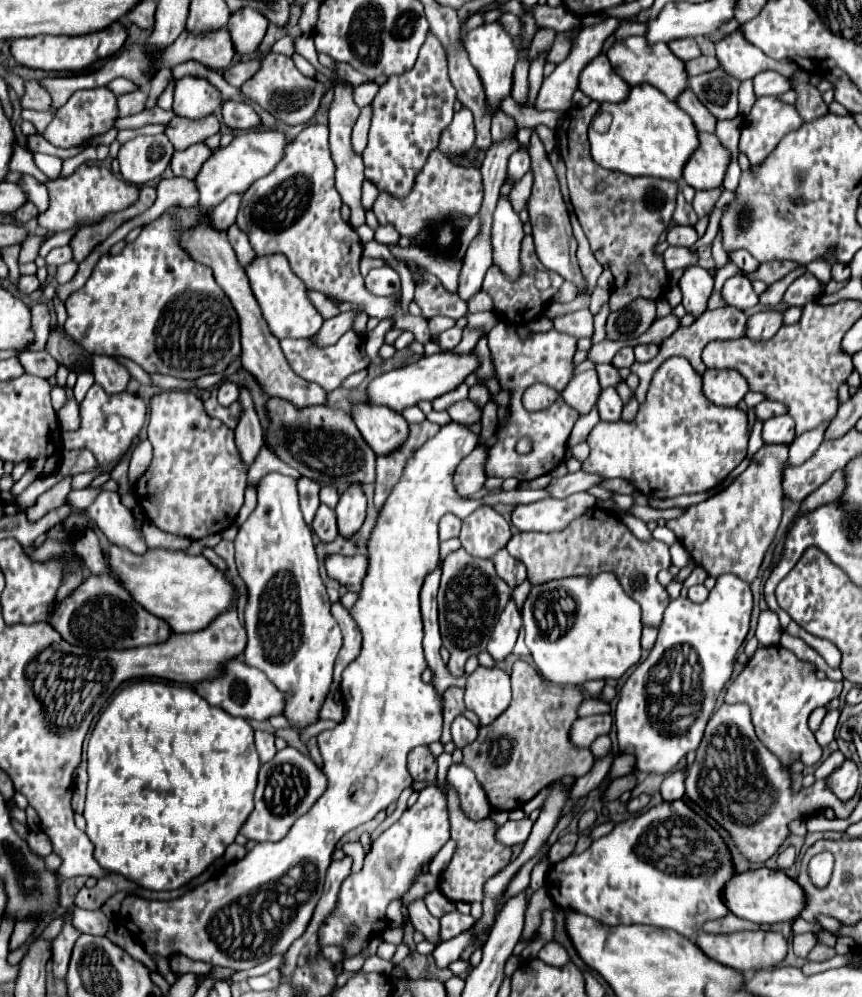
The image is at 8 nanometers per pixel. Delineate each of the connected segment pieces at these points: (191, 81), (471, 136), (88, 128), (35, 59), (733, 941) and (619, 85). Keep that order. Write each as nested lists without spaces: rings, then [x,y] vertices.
[[[185,76],[175,84],[173,112],[185,118],[205,118],[221,106],[221,92],[205,78]]]
[[[461,108],[455,112],[453,122],[443,130],[439,152],[445,154],[453,164],[457,164],[461,158],[465,158],[475,148],[475,126],[473,126],[473,114],[467,108]]]
[[[91,88],[91,90],[79,90],[75,92],[65,106],[61,106],[53,118],[53,122],[47,126],[43,136],[57,148],[71,148],[79,146],[83,140],[103,134],[113,126],[113,120],[117,118],[117,104],[115,94],[107,88]]]
[[[113,22],[111,26],[83,34],[83,36],[35,36],[35,38],[17,38],[11,40],[11,54],[21,66],[39,68],[39,70],[59,70],[59,72],[79,72],[95,64],[97,60],[105,60],[117,54],[127,42],[127,28],[121,22]]]
[[[757,930],[757,932],[731,932],[731,934],[701,934],[697,936],[695,944],[713,960],[741,970],[741,972],[757,972],[757,970],[765,970],[765,968],[773,968],[779,962],[785,960],[787,956],[787,940],[777,934],[777,932],[765,932],[765,930]]]
[[[599,54],[581,74],[579,88],[597,102],[625,102],[631,86],[615,72],[609,58]]]

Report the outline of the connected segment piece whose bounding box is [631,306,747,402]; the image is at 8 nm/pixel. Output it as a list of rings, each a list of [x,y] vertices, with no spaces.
[[[725,306],[725,308],[717,308],[717,310],[707,310],[703,312],[691,326],[681,326],[679,330],[675,330],[669,338],[665,338],[661,344],[659,344],[659,354],[649,360],[649,362],[635,362],[631,366],[631,372],[635,372],[639,378],[641,378],[641,386],[639,386],[639,402],[643,402],[645,398],[645,392],[647,392],[647,384],[653,376],[653,370],[659,368],[661,362],[665,362],[665,358],[671,358],[671,356],[683,356],[689,360],[689,364],[695,368],[697,374],[703,374],[707,370],[707,366],[703,364],[701,360],[701,352],[703,348],[711,342],[711,340],[731,340],[731,338],[743,338],[743,324],[747,322],[747,316],[741,312],[741,310],[733,310],[731,306]]]

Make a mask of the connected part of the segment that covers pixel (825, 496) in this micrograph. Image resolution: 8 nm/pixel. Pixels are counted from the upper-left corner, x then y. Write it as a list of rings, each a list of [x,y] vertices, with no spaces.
[[[843,470],[835,472],[823,486],[819,486],[815,492],[811,492],[803,502],[801,502],[801,508],[799,508],[799,514],[807,512],[807,510],[813,510],[815,506],[821,506],[825,502],[831,502],[835,498],[839,498],[839,494],[843,492]]]

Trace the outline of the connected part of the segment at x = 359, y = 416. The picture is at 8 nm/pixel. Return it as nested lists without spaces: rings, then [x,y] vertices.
[[[357,404],[353,406],[353,420],[377,456],[393,454],[409,436],[407,420],[385,406]]]

